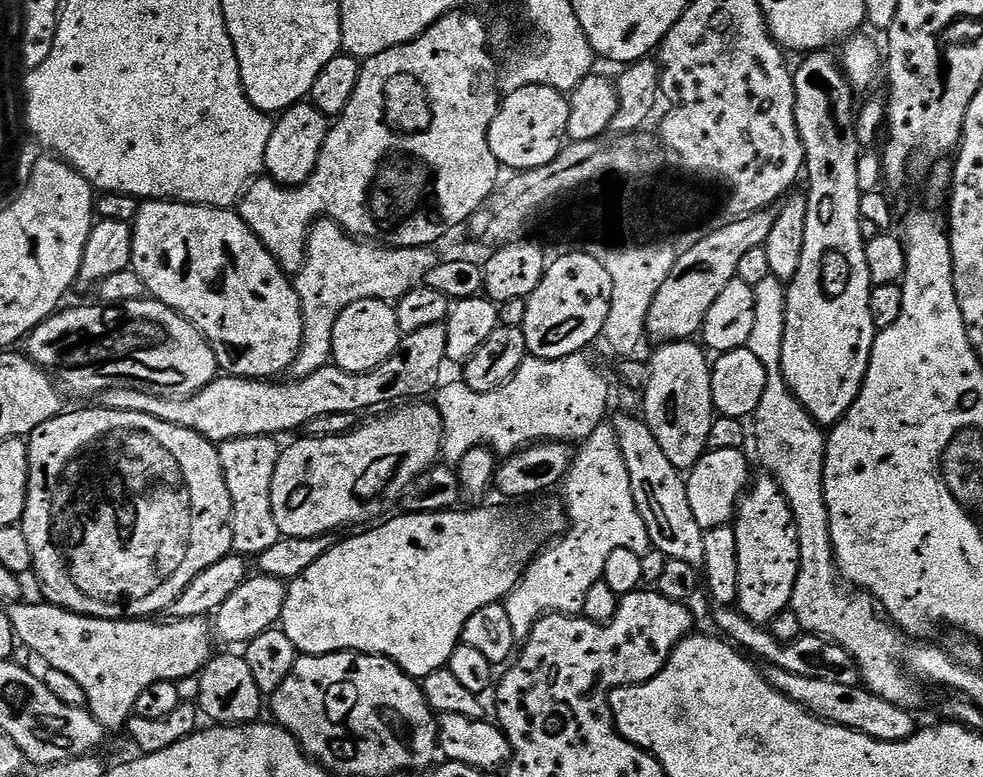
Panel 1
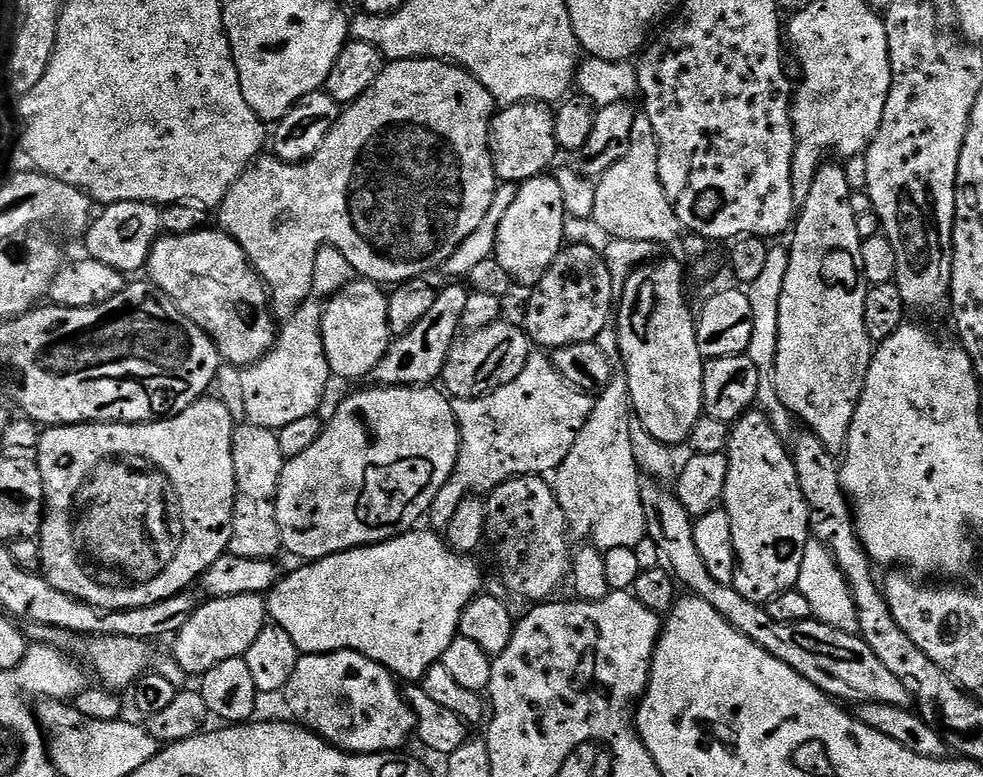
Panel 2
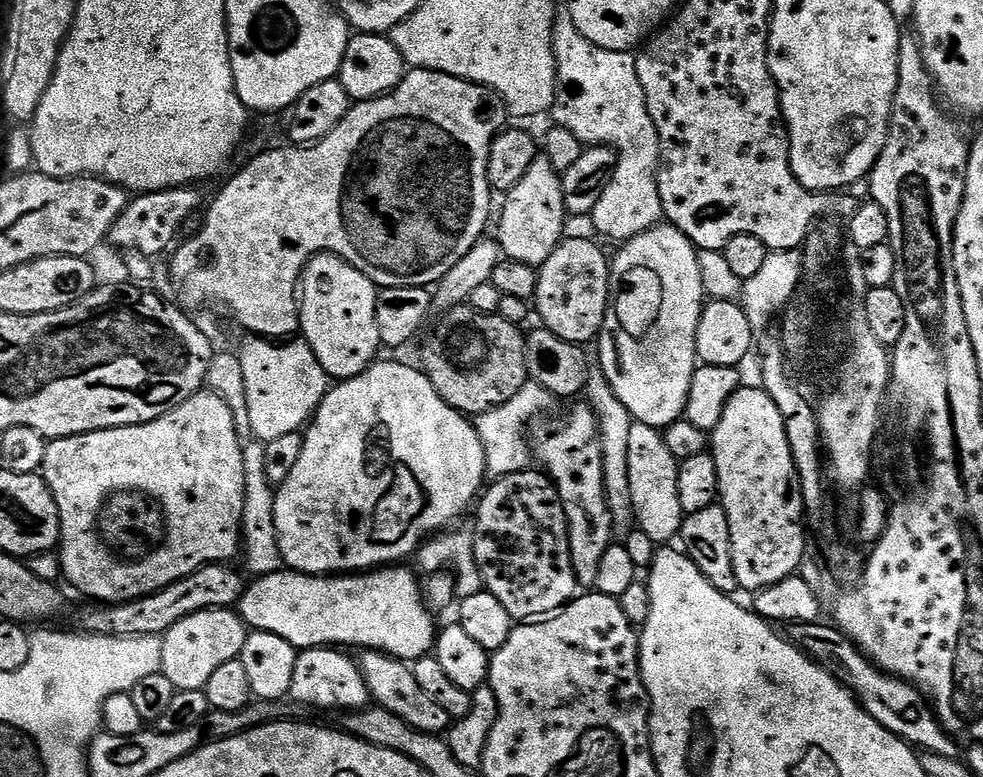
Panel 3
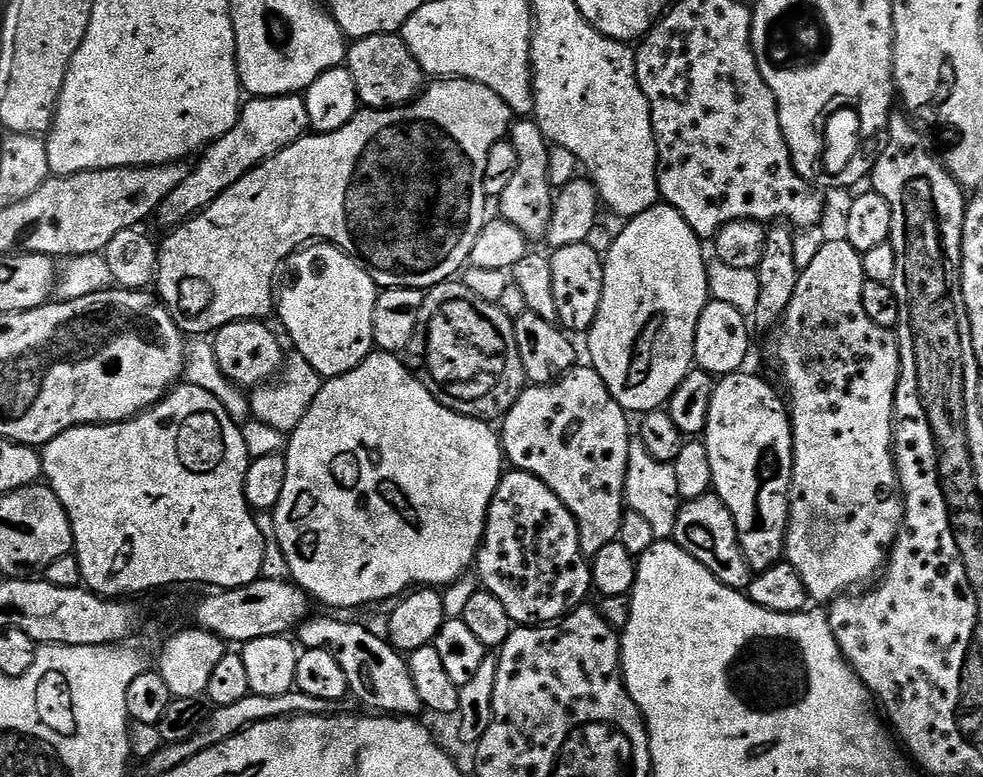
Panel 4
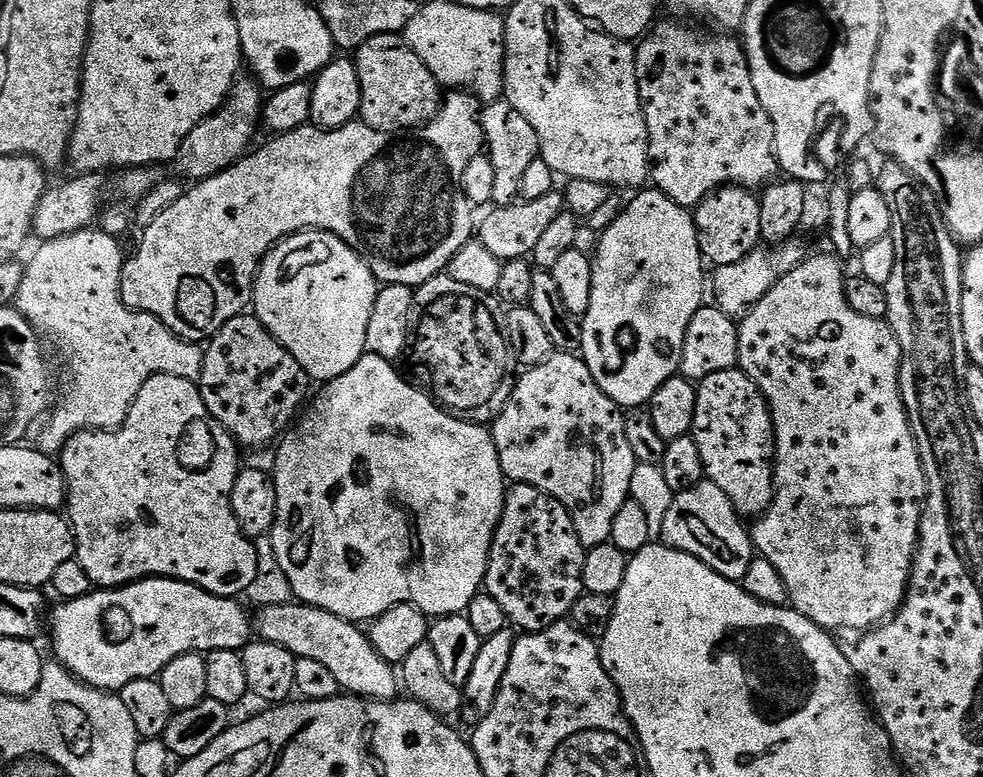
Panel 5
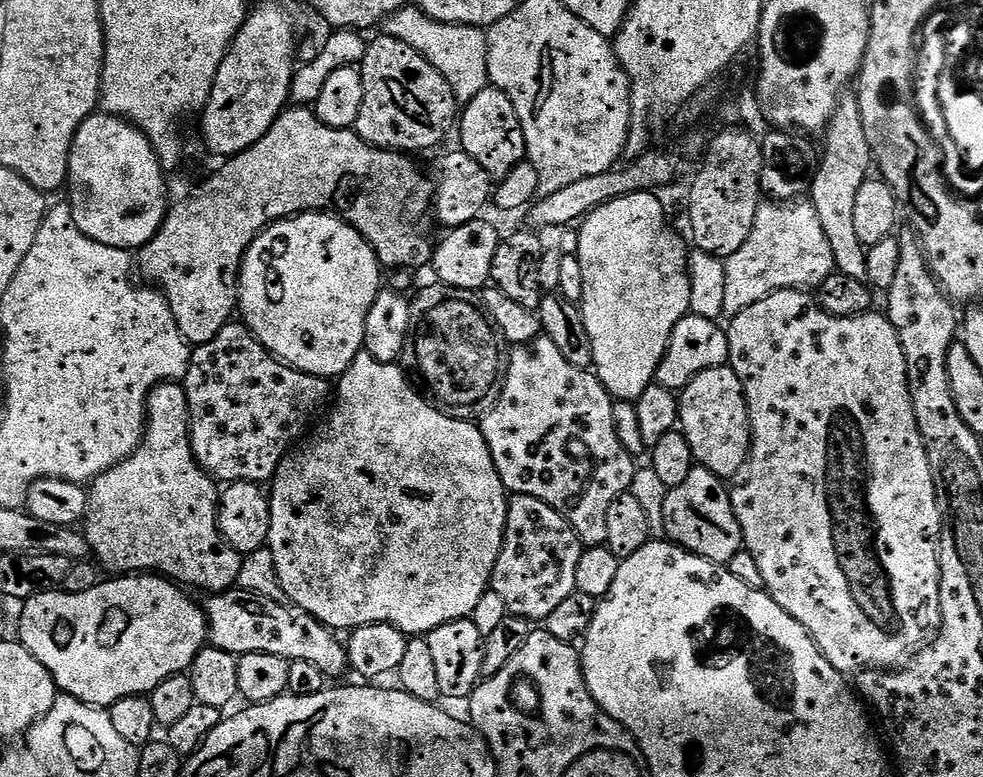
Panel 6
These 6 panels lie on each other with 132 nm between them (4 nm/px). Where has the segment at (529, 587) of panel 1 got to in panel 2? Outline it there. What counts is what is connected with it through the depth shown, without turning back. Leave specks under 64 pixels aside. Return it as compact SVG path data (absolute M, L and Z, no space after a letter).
M613 371L610 386L606 386L606 390L595 397L590 418L586 418L586 426L582 426L574 446L570 446L570 454L566 454L554 473L556 497L562 506L562 514L566 514L569 533L573 537L589 536L592 539L589 541L601 550L636 549L638 542L646 539L648 527L640 493L642 473L630 446L629 423L633 414L632 399L628 397L628 380L621 371Z

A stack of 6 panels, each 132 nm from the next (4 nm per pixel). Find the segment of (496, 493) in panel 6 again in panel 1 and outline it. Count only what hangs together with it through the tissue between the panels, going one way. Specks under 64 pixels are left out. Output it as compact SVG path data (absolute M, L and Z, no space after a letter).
M408 402L389 412L392 412L389 416L380 416L369 424L361 423L350 434L303 438L281 451L272 487L274 522L278 522L281 536L314 538L339 533L339 528L347 524L364 526L379 521L393 511L395 504L397 507L403 501L405 492L417 478L441 459L444 427L435 403Z

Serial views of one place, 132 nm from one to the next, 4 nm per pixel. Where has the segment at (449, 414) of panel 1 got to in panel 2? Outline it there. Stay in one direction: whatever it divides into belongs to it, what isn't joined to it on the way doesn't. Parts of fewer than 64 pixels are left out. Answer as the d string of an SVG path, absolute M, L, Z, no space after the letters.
M539 354L529 356L514 382L506 382L506 386L490 395L473 400L453 399L452 412L460 428L460 453L455 472L438 490L438 498L434 498L428 511L431 527L446 530L464 500L490 493L502 482L516 476L555 473L566 454L570 454L570 446L574 446L582 426L586 426L593 403L589 393L570 386L551 359Z

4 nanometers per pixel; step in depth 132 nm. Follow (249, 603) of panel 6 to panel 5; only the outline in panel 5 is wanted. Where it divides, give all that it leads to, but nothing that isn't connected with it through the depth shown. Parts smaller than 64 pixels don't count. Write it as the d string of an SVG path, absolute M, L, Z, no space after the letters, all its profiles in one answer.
M299 602L266 606L257 613L254 616L254 632L259 639L274 642L274 646L282 646L298 658L314 658L314 662L322 662L322 666L326 666L326 670L334 674L345 693L369 702L397 699L397 669L386 663L374 650L363 627L321 608Z

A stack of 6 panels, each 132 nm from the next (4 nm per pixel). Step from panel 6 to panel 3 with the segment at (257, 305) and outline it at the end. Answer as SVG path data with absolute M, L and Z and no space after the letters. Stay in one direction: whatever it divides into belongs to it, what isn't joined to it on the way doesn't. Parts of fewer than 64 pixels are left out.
M331 252L312 257L304 268L298 285L300 332L333 381L362 375L377 359L376 351L382 348L376 321L377 295L376 285L366 274Z

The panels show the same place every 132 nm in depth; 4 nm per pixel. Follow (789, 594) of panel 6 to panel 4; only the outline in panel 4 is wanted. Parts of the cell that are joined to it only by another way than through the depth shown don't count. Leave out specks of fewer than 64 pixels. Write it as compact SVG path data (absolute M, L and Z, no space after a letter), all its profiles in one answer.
M843 238L825 239L822 250L810 262L810 266L800 269L800 277L794 286L794 298L790 298L790 306L786 306L786 314L780 319L775 329L776 360L784 371L786 391L786 407L792 422L792 495L788 502L788 529L784 539L784 556L786 563L794 566L798 578L802 578L802 586L806 586L809 597L813 601L831 602L838 596L851 593L859 584L867 585L877 579L883 569L892 543L900 533L900 525L904 522L904 501L898 495L896 479L896 460L892 456L892 430L896 410L896 387L900 381L900 341L897 333L890 328L874 326L870 322L866 310L862 310L862 286L864 285L864 257L850 242Z

